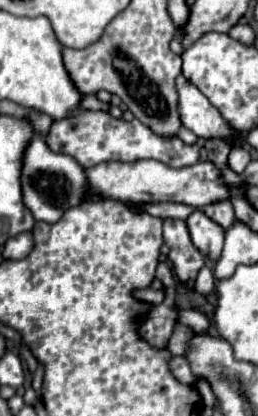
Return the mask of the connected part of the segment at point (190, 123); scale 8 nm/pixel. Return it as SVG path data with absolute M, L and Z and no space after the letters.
M183 75L177 77L177 93L179 93L179 117L181 123L191 129L197 137L223 137L233 139L233 129L221 117L221 113L209 103L209 99Z

